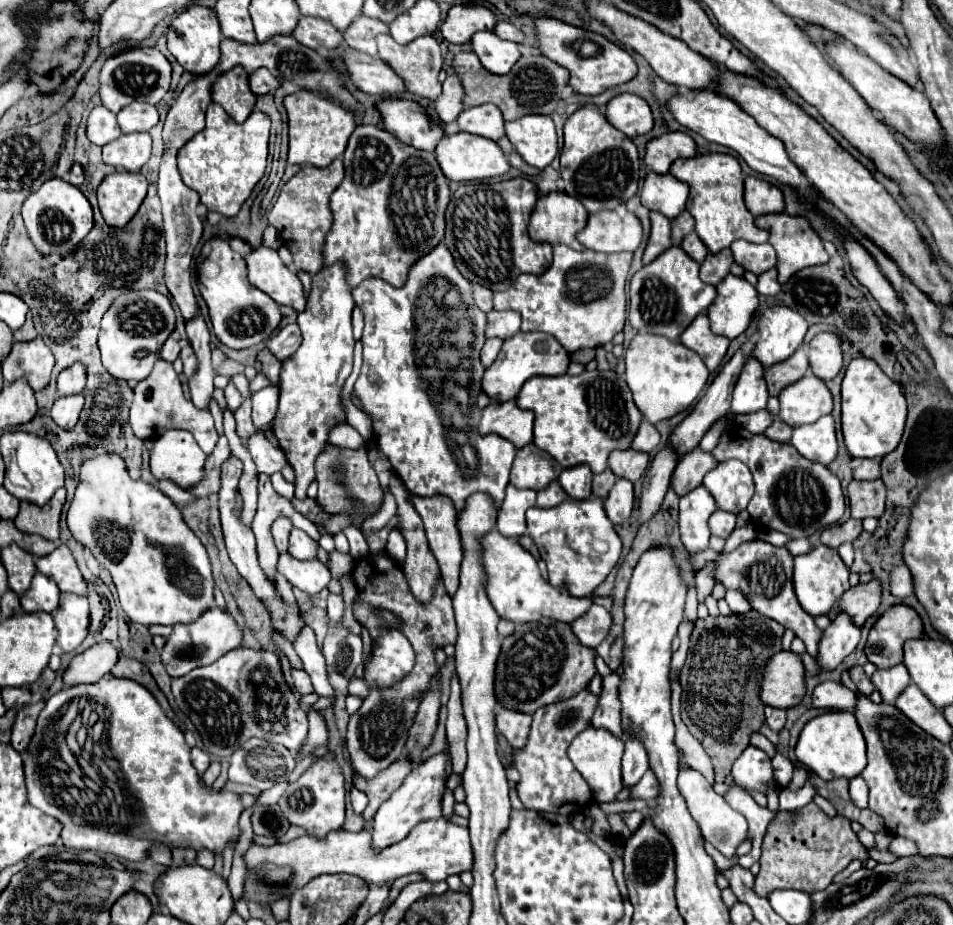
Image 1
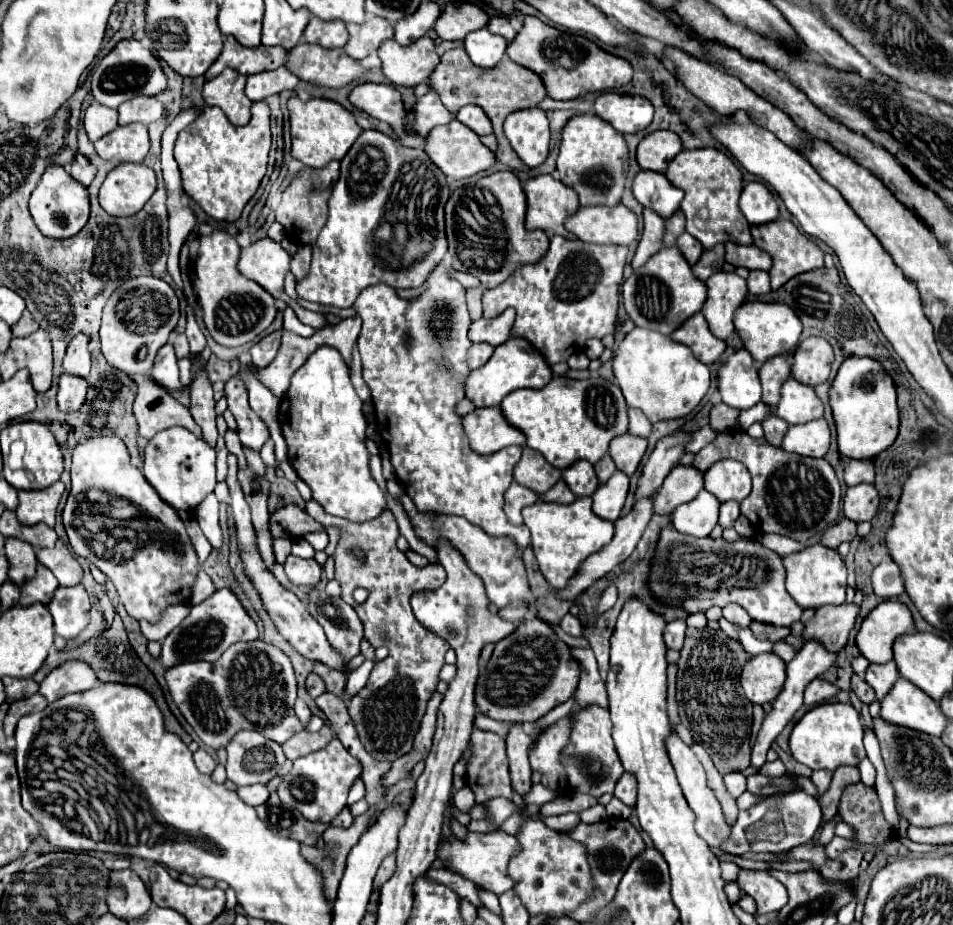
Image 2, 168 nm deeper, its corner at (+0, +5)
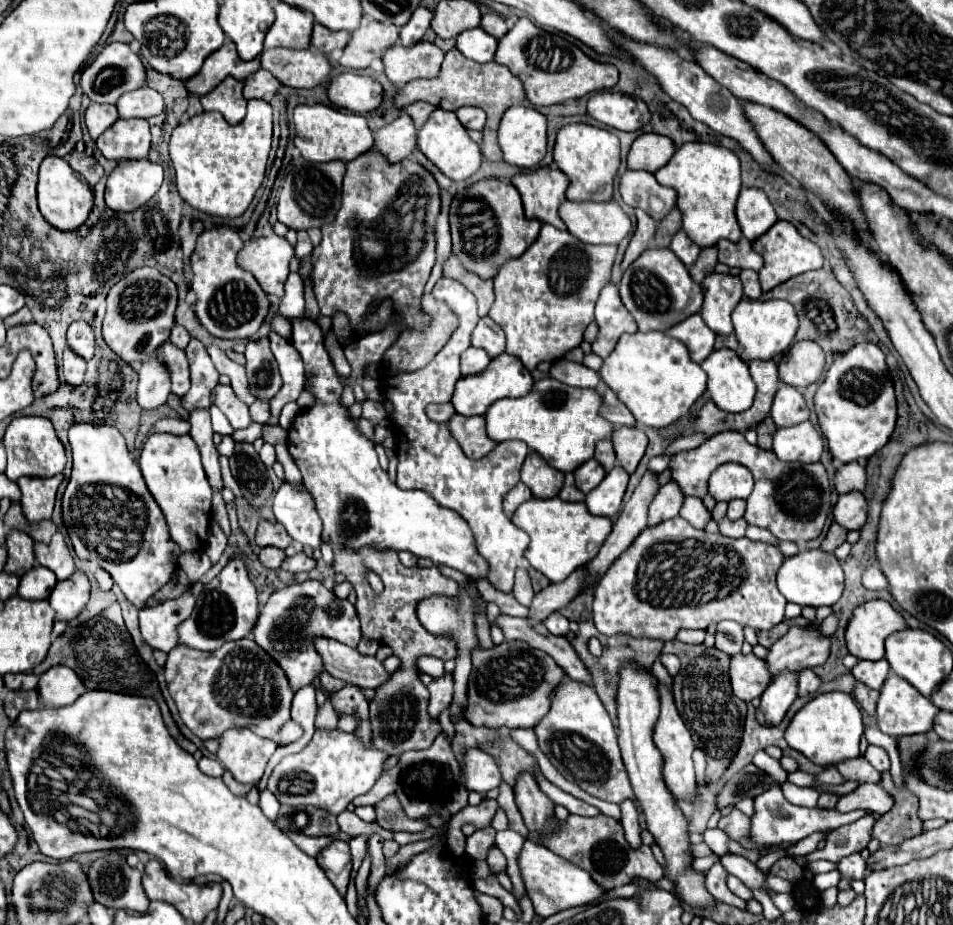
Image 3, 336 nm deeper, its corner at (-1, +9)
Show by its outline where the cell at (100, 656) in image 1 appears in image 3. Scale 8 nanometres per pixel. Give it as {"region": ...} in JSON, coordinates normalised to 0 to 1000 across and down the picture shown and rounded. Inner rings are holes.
{"region":[[[62,718],[41,733],[39,748],[43,765],[60,765],[79,759],[89,748],[89,739],[72,720]]]}

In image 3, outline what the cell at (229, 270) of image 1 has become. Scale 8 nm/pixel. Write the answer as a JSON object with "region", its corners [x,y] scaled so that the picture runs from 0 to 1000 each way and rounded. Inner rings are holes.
{"region":[[[228,244],[215,249],[207,257],[205,270],[200,275],[200,290],[203,290],[200,311],[207,320],[205,324],[207,344],[219,357],[219,361],[234,368],[263,365],[276,350],[284,329],[278,314],[274,314],[272,305],[261,294],[249,288],[247,277],[253,268],[255,259],[251,257],[249,249],[240,244]]]}

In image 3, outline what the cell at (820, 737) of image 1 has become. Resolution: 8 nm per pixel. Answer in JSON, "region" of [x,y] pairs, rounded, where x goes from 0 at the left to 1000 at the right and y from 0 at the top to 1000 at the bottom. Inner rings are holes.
{"region":[[[868,748],[847,759],[832,774],[830,783],[824,789],[824,800],[832,811],[845,815],[853,826],[870,828],[891,819],[899,819],[903,815],[901,811],[903,794],[906,794],[903,768],[895,759],[895,755],[885,748]]]}

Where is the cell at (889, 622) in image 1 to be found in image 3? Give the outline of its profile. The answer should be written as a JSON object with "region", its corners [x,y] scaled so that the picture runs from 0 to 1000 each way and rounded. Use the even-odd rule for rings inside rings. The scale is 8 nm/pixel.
{"region":[[[912,649],[903,653],[889,677],[887,692],[895,709],[903,714],[924,714],[929,690],[950,681],[950,668],[929,649]]]}

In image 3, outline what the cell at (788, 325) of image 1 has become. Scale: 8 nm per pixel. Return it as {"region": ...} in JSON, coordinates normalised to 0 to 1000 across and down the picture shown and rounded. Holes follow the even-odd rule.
{"region":[[[780,322],[773,333],[769,335],[769,352],[771,352],[771,361],[775,368],[775,385],[782,391],[788,389],[807,389],[813,383],[826,378],[834,365],[836,359],[836,339],[832,329],[828,329],[826,324],[786,324]]]}

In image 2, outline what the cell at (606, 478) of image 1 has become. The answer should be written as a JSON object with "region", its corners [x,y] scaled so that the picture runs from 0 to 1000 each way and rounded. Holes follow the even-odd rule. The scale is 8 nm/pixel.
{"region":[[[634,491],[634,497],[625,499],[625,502],[623,502],[623,508],[625,508],[625,515],[627,515],[630,523],[634,523],[634,521],[646,510],[646,504],[644,504],[640,491]]]}

